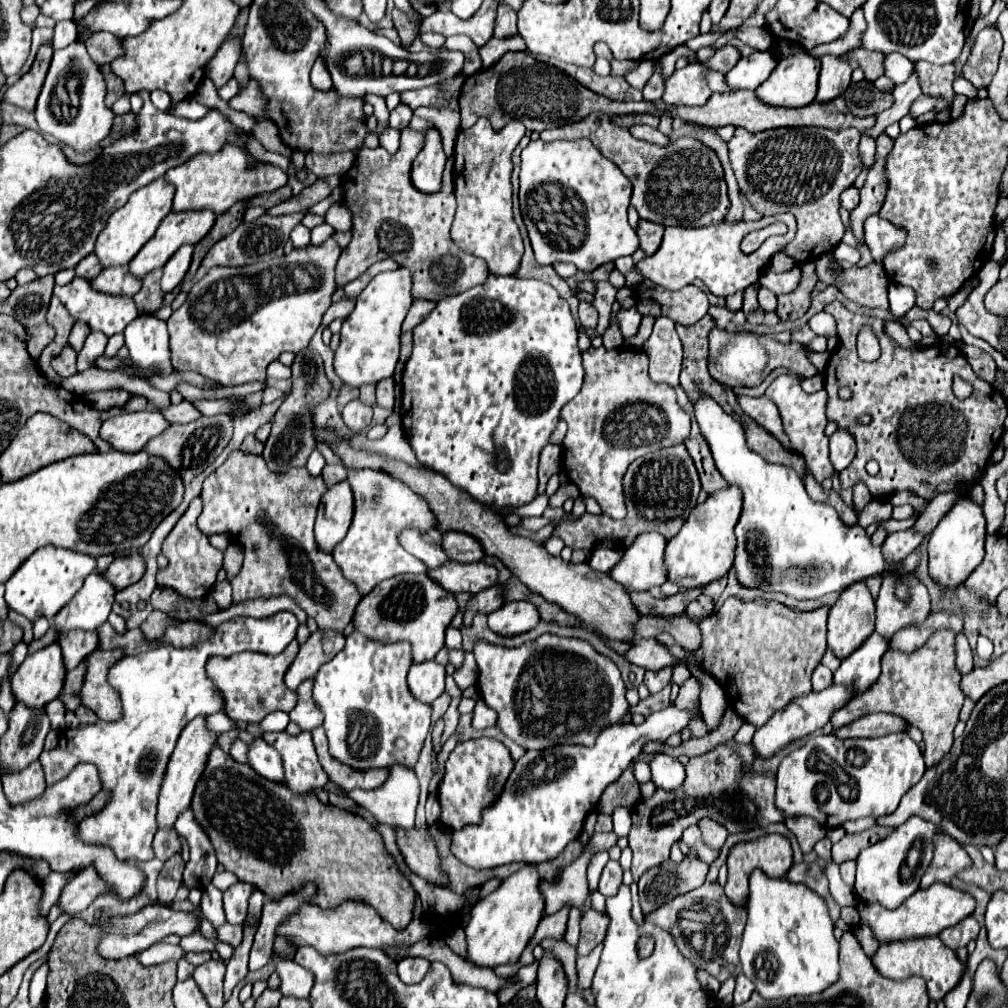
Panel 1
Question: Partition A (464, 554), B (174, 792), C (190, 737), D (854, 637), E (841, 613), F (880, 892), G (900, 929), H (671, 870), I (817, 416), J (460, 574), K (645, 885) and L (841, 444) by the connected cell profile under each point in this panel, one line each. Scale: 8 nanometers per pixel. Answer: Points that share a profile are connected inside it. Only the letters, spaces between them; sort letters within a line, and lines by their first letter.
A
B C
D E
F
G
H K
I
J
L

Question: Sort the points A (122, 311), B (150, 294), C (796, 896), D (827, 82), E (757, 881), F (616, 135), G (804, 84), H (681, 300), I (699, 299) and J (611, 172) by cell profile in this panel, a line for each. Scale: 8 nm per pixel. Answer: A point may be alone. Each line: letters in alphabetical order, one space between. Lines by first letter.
A
B
C E
D
F
G
H I
J

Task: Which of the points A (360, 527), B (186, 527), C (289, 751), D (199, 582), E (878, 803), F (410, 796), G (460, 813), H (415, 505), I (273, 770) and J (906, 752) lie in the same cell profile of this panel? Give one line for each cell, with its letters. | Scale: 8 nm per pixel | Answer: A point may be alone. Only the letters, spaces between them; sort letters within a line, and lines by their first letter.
A H
B D
C
E J
F
G
I

